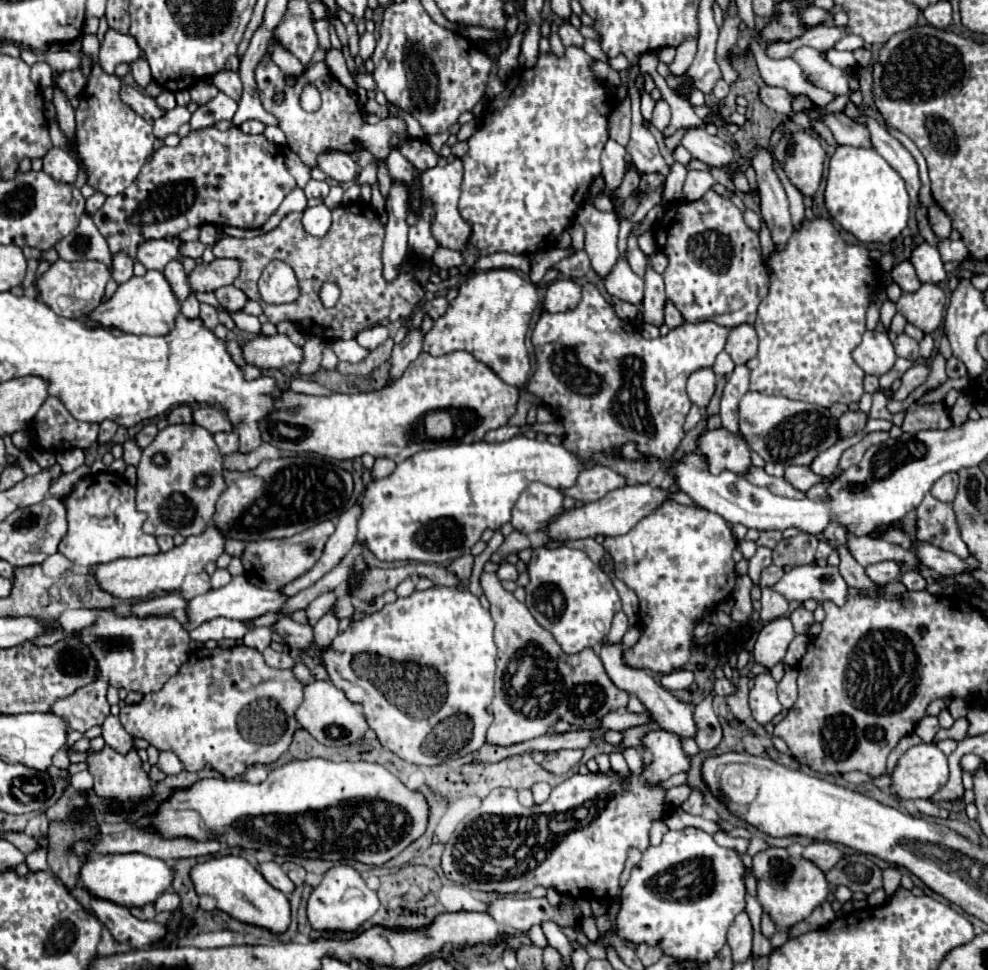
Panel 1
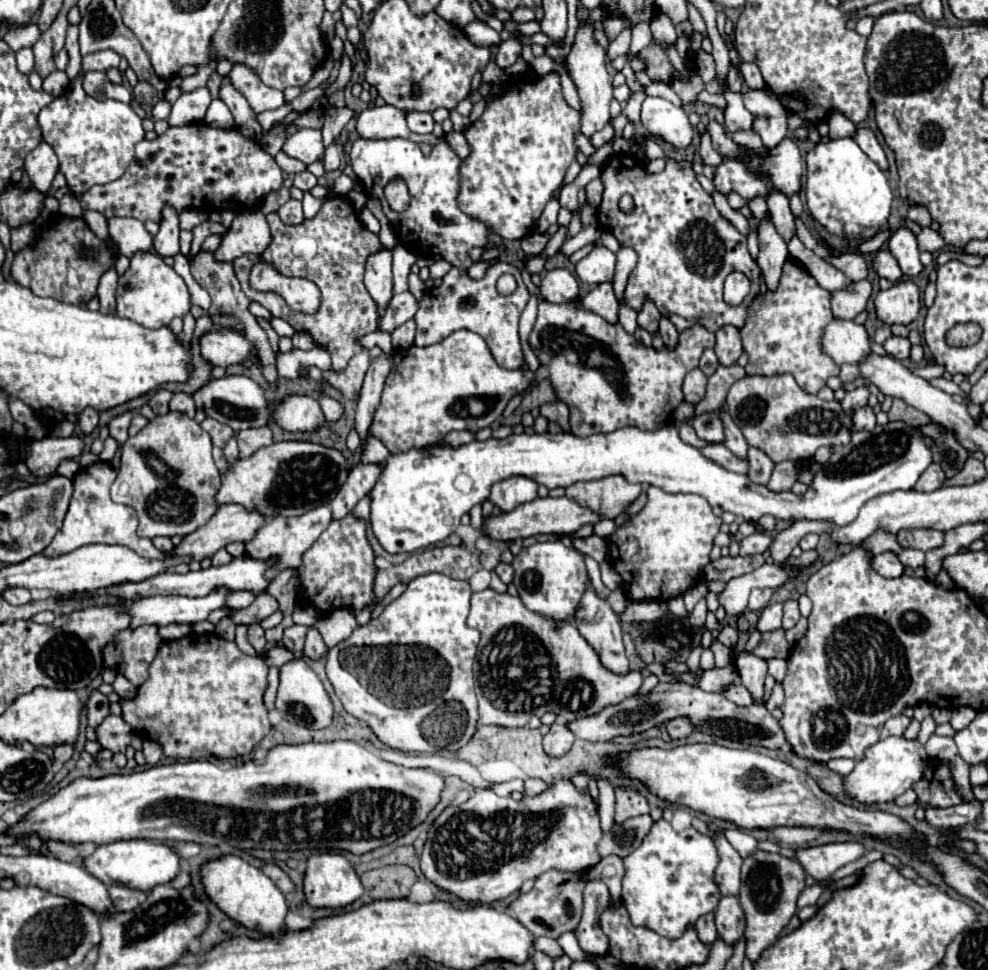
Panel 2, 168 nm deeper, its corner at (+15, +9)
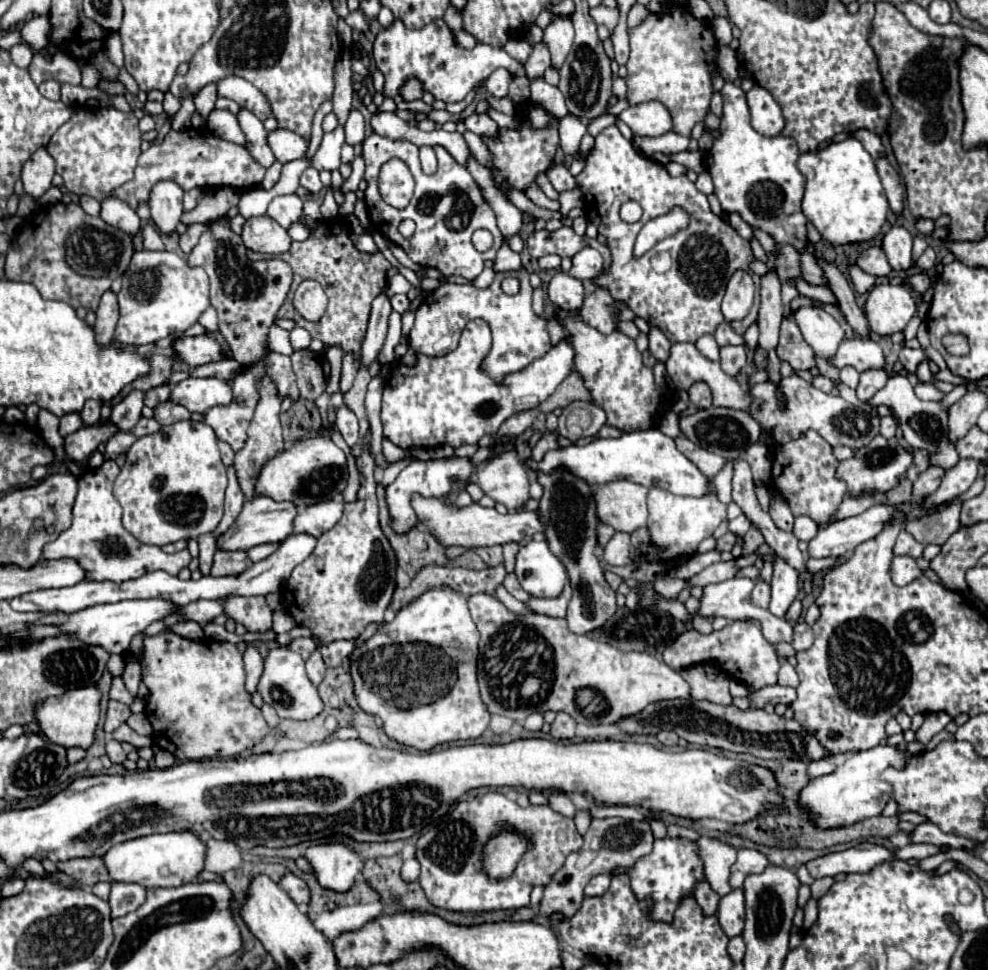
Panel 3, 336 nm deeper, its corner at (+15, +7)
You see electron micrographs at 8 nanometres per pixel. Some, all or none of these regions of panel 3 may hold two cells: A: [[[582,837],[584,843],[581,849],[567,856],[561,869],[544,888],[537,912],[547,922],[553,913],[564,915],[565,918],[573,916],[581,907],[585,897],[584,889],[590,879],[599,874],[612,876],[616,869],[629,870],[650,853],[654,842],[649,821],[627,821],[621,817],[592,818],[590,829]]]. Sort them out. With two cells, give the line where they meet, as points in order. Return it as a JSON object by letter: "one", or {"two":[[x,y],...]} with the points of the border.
{"A":"one"}

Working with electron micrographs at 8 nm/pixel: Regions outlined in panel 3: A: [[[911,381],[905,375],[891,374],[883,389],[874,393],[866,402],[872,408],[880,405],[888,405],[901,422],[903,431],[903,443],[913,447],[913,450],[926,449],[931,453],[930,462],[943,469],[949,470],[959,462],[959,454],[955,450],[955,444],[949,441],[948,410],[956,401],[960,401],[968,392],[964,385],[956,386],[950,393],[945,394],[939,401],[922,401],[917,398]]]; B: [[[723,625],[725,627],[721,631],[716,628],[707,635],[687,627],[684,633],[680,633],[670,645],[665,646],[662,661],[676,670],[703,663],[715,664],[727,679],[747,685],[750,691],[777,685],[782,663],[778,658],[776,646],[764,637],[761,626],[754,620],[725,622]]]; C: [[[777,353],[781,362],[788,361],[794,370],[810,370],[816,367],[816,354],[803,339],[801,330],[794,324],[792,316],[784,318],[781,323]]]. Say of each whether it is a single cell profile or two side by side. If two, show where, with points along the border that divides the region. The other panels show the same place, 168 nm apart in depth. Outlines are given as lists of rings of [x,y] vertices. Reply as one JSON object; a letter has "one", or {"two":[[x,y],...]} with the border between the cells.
{"A":"one","B":"one","C":"one"}

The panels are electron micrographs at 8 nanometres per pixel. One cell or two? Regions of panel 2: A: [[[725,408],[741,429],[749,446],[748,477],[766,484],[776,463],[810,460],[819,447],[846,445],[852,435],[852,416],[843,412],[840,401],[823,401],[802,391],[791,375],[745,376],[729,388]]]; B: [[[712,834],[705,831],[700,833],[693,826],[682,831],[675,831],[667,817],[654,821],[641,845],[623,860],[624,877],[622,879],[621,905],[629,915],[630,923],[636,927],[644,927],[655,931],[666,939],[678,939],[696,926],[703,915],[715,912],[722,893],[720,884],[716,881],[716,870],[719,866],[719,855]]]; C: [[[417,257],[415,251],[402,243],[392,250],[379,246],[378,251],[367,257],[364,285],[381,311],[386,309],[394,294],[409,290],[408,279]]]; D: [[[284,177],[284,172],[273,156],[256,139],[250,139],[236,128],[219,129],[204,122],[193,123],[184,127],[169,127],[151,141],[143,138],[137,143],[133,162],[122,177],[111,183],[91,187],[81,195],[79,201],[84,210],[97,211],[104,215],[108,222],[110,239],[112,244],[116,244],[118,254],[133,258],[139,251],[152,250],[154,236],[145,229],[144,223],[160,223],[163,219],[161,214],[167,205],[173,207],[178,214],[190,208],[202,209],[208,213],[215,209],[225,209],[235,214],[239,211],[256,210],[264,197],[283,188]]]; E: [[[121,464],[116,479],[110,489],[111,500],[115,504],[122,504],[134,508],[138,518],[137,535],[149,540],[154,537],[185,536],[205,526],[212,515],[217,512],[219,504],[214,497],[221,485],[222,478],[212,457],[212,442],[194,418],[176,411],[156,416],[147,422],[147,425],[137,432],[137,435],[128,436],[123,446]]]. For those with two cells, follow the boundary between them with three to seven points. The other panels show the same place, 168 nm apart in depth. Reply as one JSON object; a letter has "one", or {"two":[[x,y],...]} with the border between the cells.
{"A":{"two":[[749,447],[755,446],[760,448],[775,463]]},"B":"one","C":{"two":[[392,250],[391,274],[392,291],[394,293]]},"D":{"two":[[107,221],[114,217],[127,216],[137,218],[143,223]]},"E":"one"}

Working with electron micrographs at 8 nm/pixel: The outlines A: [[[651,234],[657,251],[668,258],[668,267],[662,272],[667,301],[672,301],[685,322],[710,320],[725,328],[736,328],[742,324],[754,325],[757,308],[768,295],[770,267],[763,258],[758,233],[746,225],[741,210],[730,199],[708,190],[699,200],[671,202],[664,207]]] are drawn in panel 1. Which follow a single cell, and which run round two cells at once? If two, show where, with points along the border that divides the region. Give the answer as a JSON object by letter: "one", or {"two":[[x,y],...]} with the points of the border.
{"A":"one"}

